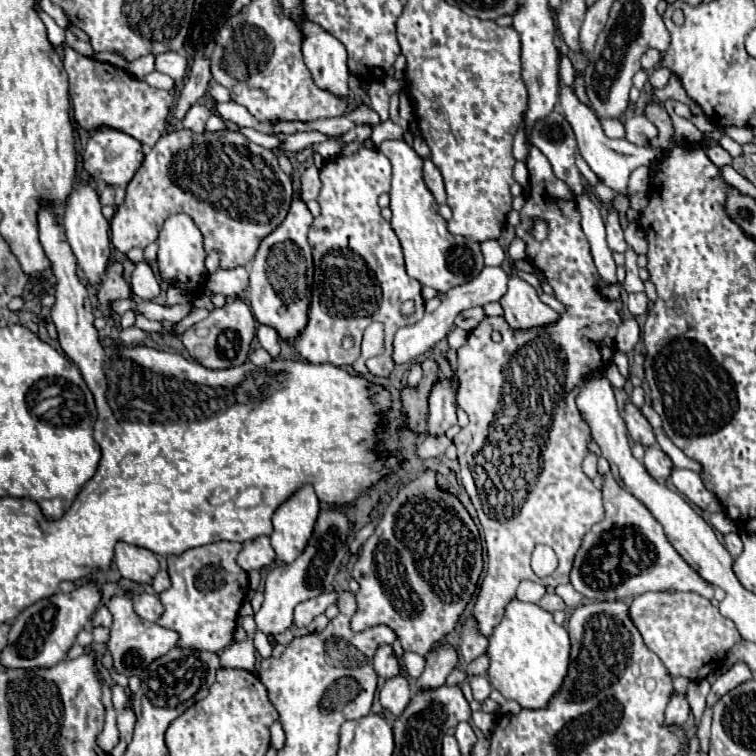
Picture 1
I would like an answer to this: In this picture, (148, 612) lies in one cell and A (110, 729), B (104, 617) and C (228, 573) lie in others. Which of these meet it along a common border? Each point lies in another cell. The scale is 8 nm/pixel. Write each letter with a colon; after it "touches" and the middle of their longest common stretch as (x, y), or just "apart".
A: apart
B: apart
C: touches (162, 607)

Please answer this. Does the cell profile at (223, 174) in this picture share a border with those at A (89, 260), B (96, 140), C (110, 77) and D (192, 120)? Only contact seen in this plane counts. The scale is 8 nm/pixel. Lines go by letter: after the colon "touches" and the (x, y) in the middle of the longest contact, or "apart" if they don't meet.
A: touches (109, 234)
B: touches (137, 168)
C: touches (157, 141)
D: touches (193, 131)

